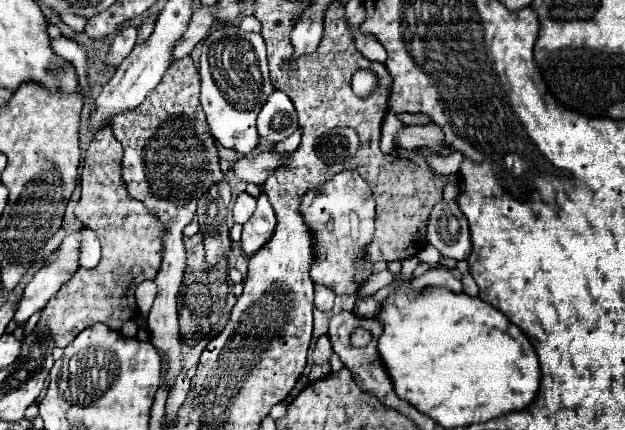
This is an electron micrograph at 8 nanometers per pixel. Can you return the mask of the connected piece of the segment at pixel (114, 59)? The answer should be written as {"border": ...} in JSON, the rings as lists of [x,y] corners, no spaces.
{"border":[[[135,25],[123,27],[123,29],[117,33],[117,37],[115,37],[113,45],[111,45],[107,63],[109,63],[111,67],[117,67],[117,65],[127,57],[127,53],[131,53],[131,49],[135,47],[135,39],[137,39],[137,27],[135,27]]]}

